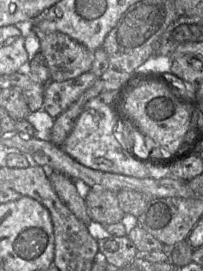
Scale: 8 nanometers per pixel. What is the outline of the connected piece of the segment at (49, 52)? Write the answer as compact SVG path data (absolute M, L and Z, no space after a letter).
M37 17L32 22L33 25L30 25L28 29L33 31L40 41L40 53L45 58L52 81L66 81L90 71L94 60L92 51L68 35L55 31L55 26L50 21Z

